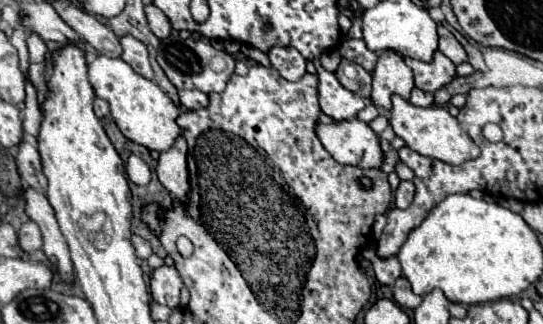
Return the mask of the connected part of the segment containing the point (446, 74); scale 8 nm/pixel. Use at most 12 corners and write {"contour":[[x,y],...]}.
{"contour":[[435,52],[433,62],[405,58],[415,86],[435,92],[457,76],[457,66]]}

